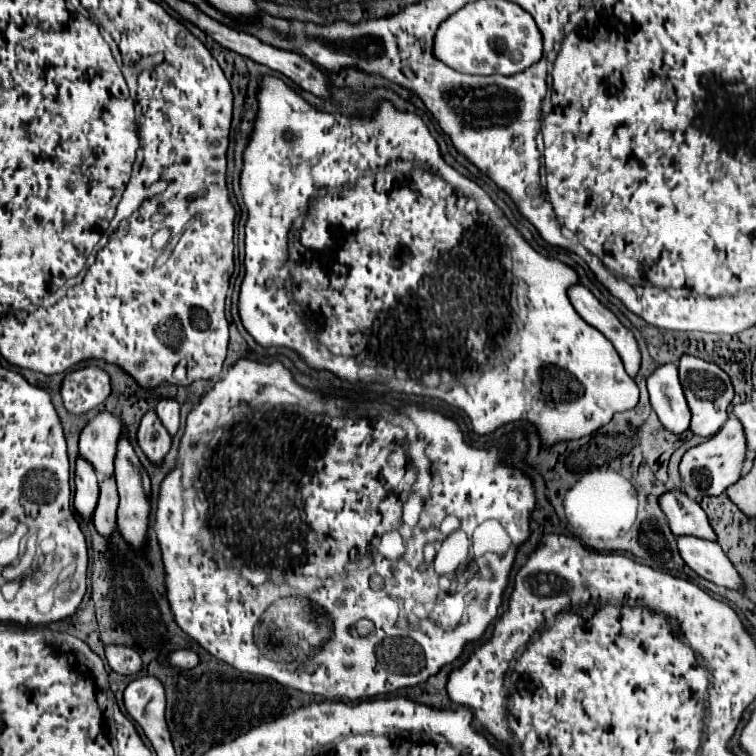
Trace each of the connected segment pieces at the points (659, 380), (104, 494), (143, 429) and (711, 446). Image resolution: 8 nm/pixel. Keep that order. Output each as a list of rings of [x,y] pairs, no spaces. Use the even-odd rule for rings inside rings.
[[[660,365],[648,377],[648,393],[652,409],[670,433],[684,433],[690,427],[690,409],[678,379],[678,365]]]
[[[110,477],[108,481],[100,483],[100,499],[98,499],[94,519],[92,519],[96,531],[104,539],[110,539],[118,529],[116,509],[118,509],[118,491],[116,491],[116,481]]]
[[[148,411],[138,427],[136,433],[138,445],[144,451],[144,455],[154,463],[154,465],[162,465],[166,453],[170,451],[170,443],[172,439],[168,437],[168,431],[164,429],[164,425],[160,425],[160,419],[156,417],[154,411]]]
[[[730,417],[714,437],[684,453],[680,461],[680,475],[682,475],[682,481],[686,483],[686,493],[694,497],[726,493],[726,489],[742,477],[744,461],[746,461],[744,427],[736,417]]]

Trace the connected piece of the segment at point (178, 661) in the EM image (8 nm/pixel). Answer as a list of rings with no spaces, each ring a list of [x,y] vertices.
[[[184,649],[184,651],[176,651],[172,653],[172,657],[168,657],[170,665],[174,667],[182,667],[182,669],[192,669],[200,663],[200,657],[196,651],[190,651],[190,649]]]

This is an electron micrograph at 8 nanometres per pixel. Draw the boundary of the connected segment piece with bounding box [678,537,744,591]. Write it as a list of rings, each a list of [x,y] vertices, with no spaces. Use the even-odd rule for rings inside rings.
[[[678,537],[678,549],[686,565],[700,577],[726,589],[744,591],[742,577],[738,575],[738,571],[718,543],[702,541],[696,537]]]

